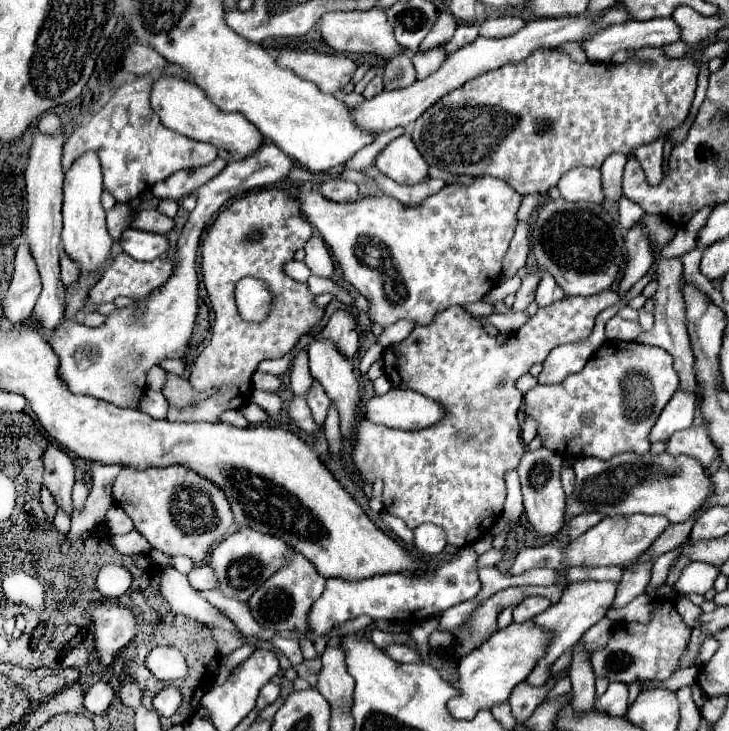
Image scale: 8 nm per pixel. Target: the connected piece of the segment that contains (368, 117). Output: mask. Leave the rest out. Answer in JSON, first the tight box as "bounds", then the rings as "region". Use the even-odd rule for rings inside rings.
{"bounds":[354,14,598,132],"region":[[[586,14],[586,16],[564,16],[564,18],[540,18],[528,22],[524,28],[520,28],[516,34],[506,38],[482,38],[478,36],[474,42],[462,46],[460,50],[446,56],[444,64],[430,74],[424,80],[416,80],[412,86],[400,88],[400,90],[382,90],[378,96],[364,100],[360,106],[354,108],[354,122],[368,130],[368,132],[384,132],[392,130],[396,126],[408,126],[416,118],[420,118],[438,98],[446,96],[454,88],[462,86],[464,82],[472,80],[474,76],[480,76],[482,72],[490,72],[494,68],[500,68],[508,62],[520,62],[526,60],[534,50],[538,48],[560,48],[566,42],[582,42],[592,38],[598,32],[598,14]]]}

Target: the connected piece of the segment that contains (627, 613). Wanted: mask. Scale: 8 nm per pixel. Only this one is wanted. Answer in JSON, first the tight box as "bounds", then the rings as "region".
{"bounds":[608,594,652,622],"region":[[[642,594],[642,596],[636,596],[626,608],[610,608],[608,610],[608,618],[612,622],[648,622],[650,618],[650,612],[652,612],[652,600]]]}

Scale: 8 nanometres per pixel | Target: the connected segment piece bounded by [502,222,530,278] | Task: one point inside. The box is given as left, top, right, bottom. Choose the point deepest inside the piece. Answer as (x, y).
(515, 258)

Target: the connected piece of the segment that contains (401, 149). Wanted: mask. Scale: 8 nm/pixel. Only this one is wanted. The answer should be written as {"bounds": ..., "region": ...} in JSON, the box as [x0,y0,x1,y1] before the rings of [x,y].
{"bounds":[376,134,428,184],"region":[[[408,134],[392,140],[376,158],[376,168],[398,184],[418,184],[428,180],[428,164],[414,148]]]}

